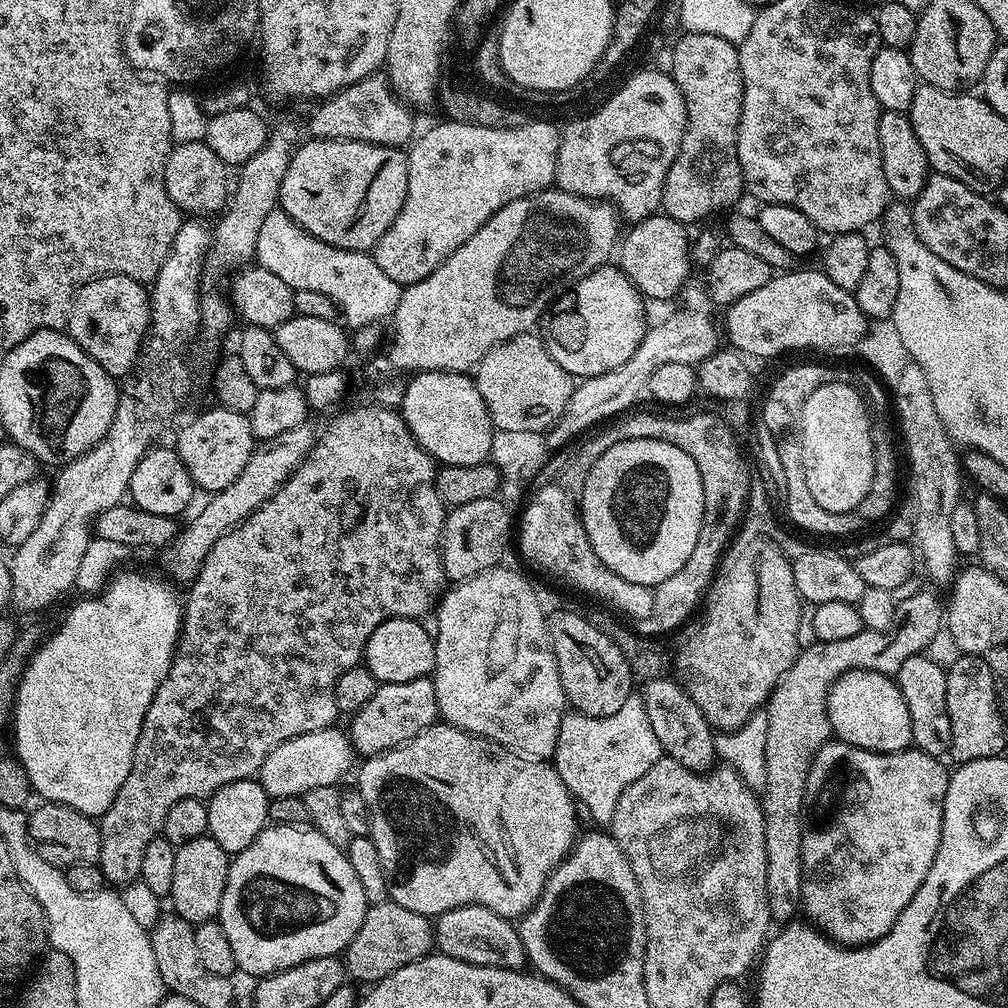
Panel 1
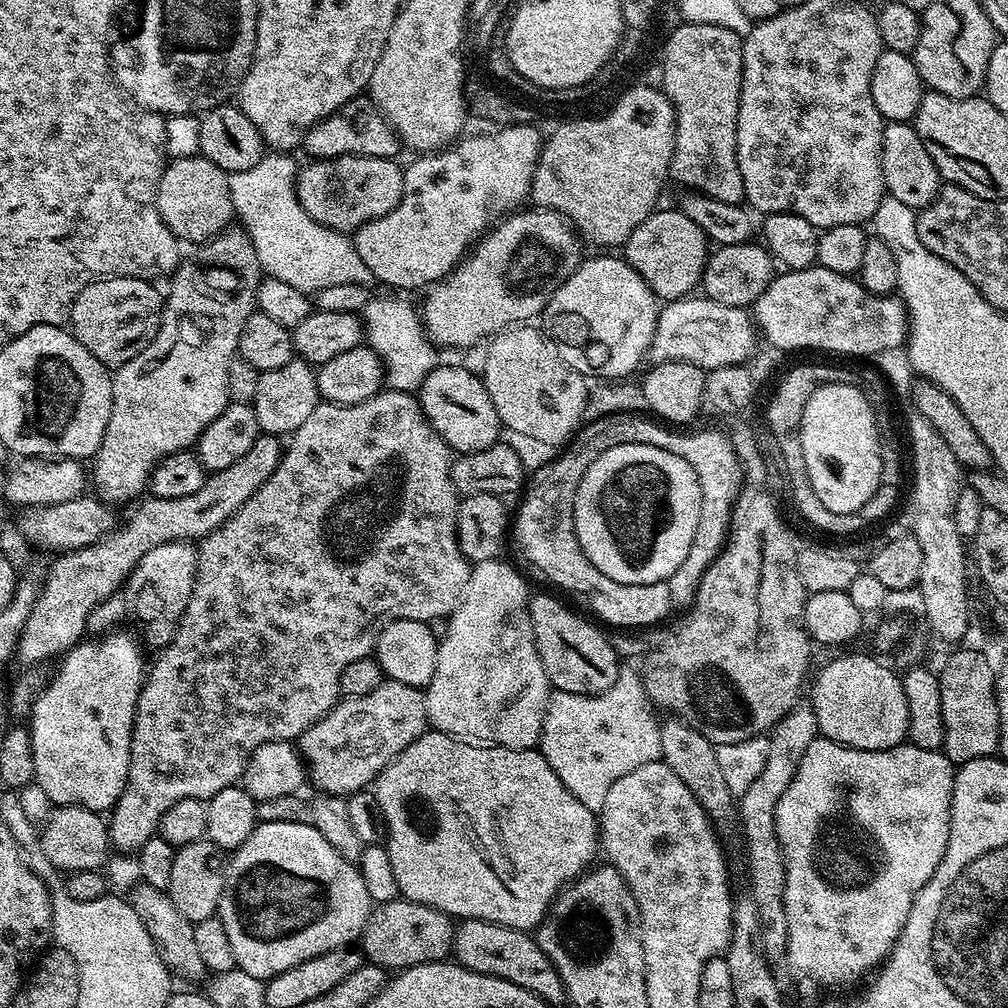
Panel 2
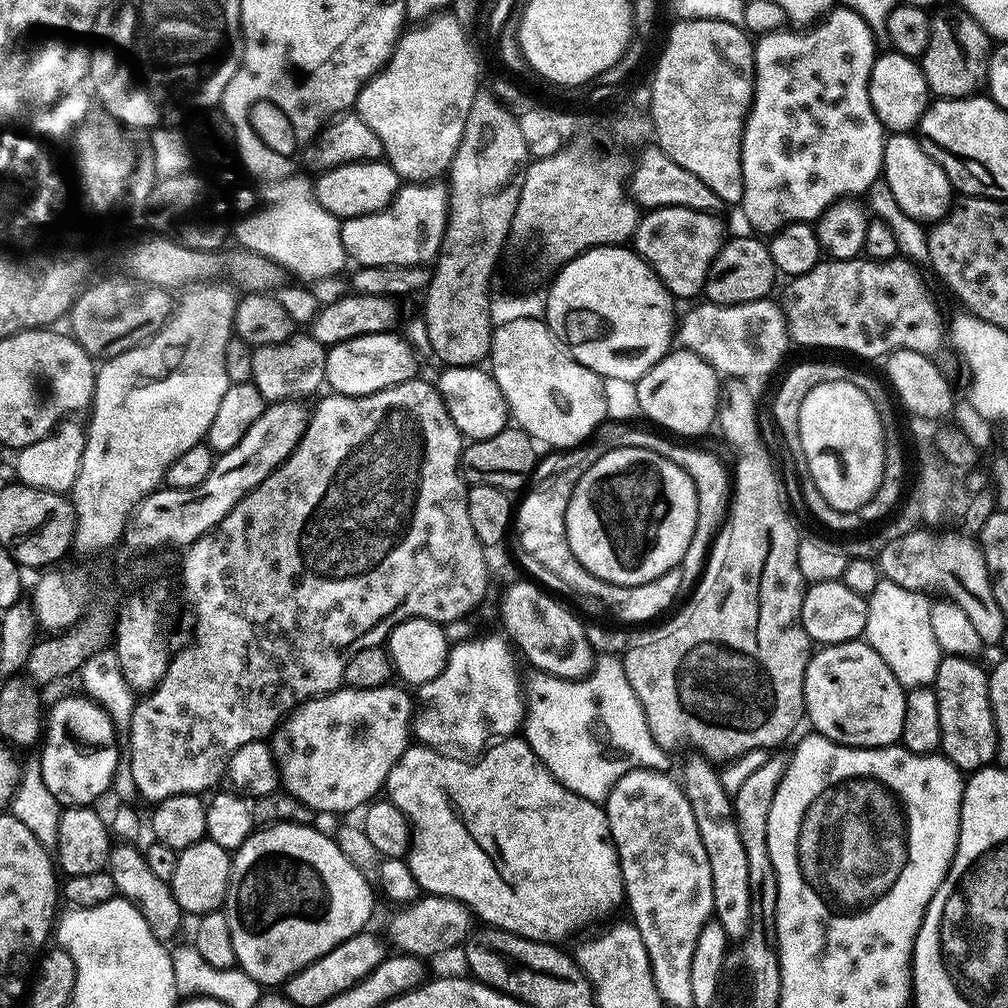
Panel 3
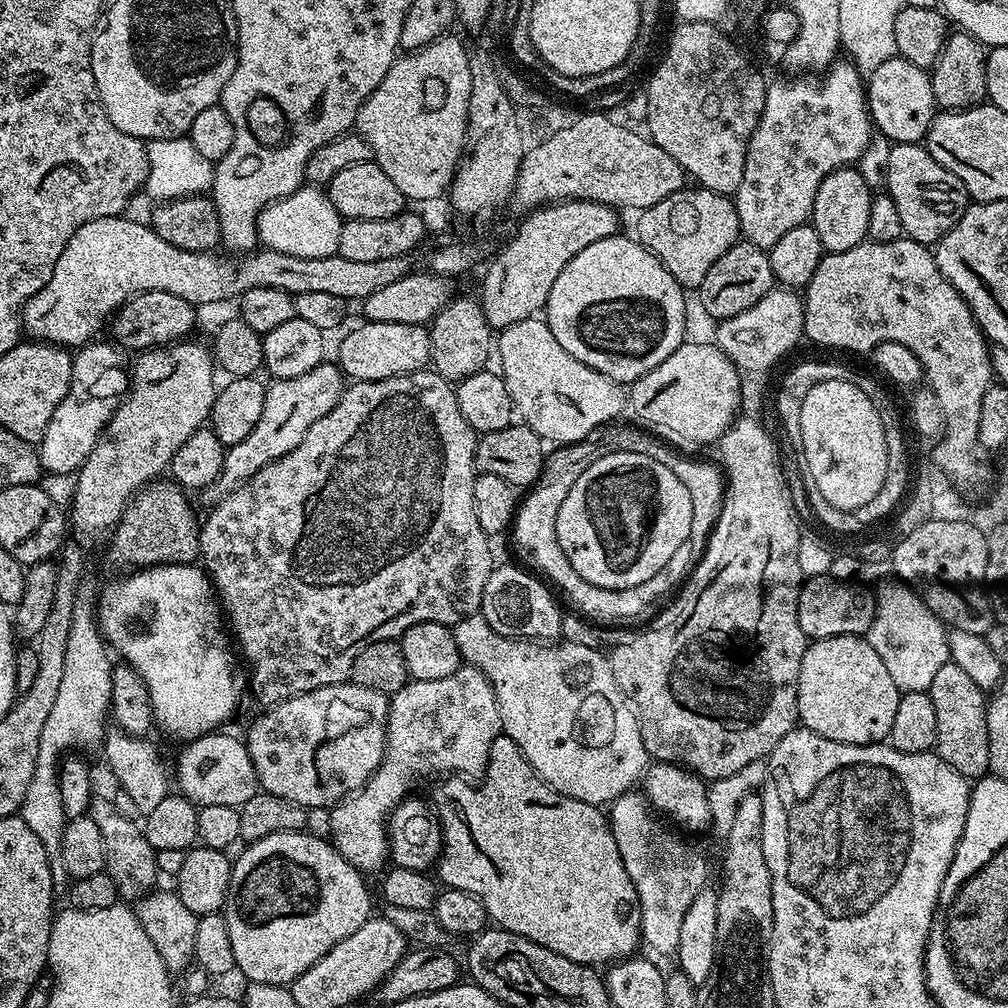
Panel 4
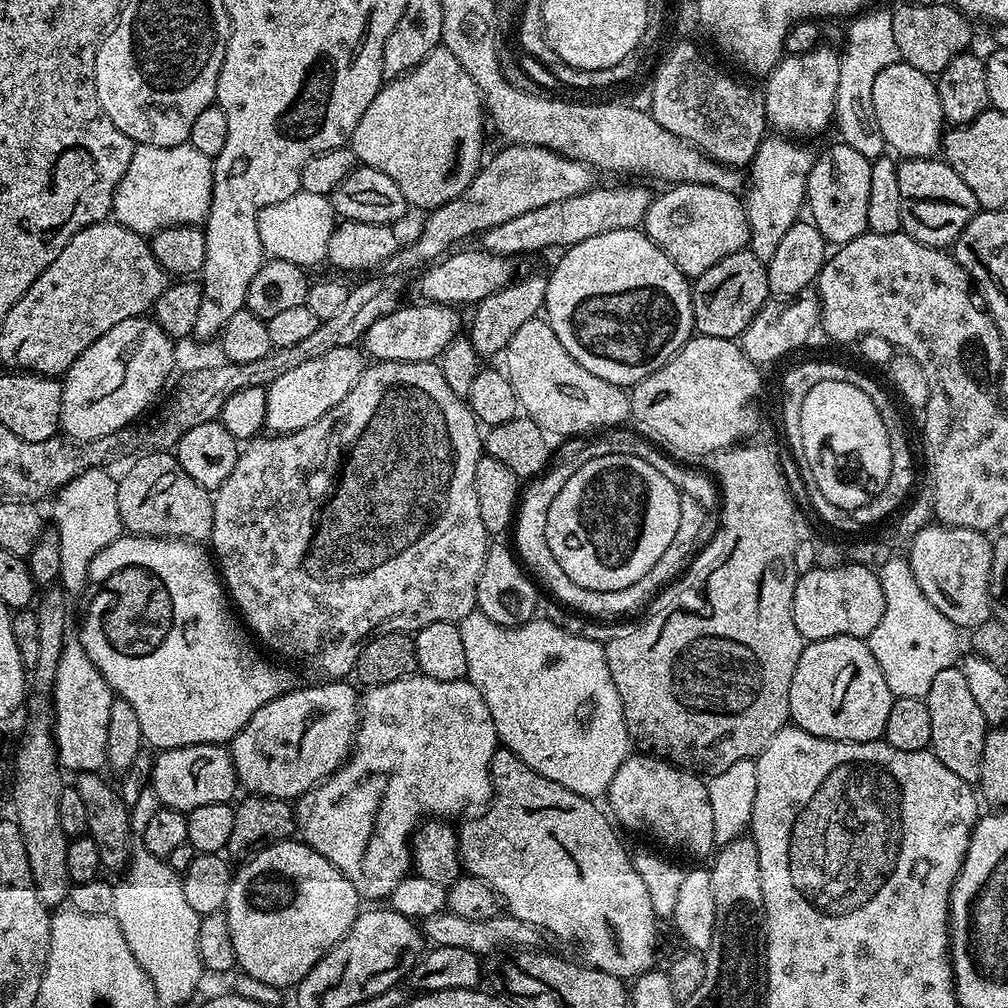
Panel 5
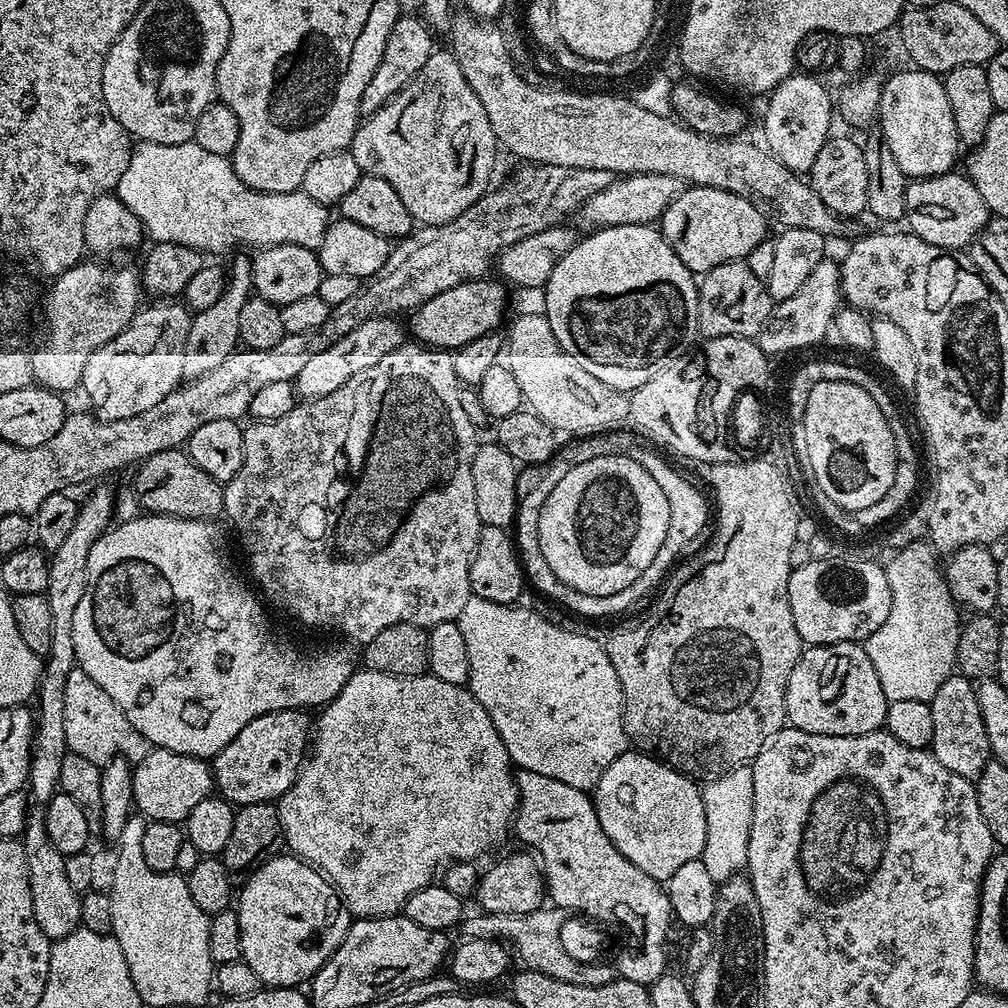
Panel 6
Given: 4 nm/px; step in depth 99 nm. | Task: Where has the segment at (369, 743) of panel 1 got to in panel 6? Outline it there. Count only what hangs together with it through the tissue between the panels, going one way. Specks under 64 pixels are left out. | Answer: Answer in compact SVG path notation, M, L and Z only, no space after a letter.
M299 708L278 710L246 722L238 734L217 756L211 757L210 767L214 788L229 804L276 802L290 790L300 773L300 766L310 748L310 716Z

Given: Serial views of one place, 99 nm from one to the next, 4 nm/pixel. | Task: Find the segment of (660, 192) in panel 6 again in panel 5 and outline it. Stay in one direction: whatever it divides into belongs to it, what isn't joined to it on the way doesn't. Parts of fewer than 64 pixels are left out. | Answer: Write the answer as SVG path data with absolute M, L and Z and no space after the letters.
M620 184L617 188L594 186L589 192L542 206L538 210L530 210L526 214L518 214L518 218L510 218L510 222L502 222L488 229L479 237L479 247L496 256L516 258L519 252L540 252L555 244L571 246L610 230L640 228L653 199L653 193L648 193L636 184Z

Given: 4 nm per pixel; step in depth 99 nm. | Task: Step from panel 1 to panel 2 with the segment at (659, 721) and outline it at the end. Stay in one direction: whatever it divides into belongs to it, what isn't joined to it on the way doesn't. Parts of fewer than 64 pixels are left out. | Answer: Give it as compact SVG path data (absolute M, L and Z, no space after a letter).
M668 718L668 721L663 721L660 724L660 759L674 770L674 774L678 774L678 778L682 778L682 782L686 782L686 790L698 798L713 821L728 820L731 816L733 819L734 797L718 766L716 745L699 730L691 728L685 720Z

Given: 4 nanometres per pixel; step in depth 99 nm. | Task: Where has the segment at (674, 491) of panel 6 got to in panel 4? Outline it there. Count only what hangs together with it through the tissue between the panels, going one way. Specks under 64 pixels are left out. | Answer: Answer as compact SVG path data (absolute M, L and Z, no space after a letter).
M620 423L603 424L601 428L595 428L586 440L553 447L544 457L544 468L540 471L539 478L525 495L529 496L519 501L516 518L510 529L510 537L516 543L516 552L525 560L523 563L533 564L528 566L535 569L561 597L564 595L582 615L589 616L592 620L628 620L631 616L642 615L651 604L659 605L683 585L690 575L690 565L694 560L687 547L680 548L678 554L670 558L670 562L666 562L666 566L662 566L658 574L654 574L654 578L646 578L646 582L639 586L630 586L626 590L606 590L602 586L586 582L586 578L582 578L582 574L578 574L578 570L570 566L566 554L562 554L562 546L558 546L556 537L558 506L562 506L570 486L574 486L578 478L582 478L582 470L586 470L586 466L594 466L594 462L598 462L598 458L606 454L646 454L655 461L677 457L677 449L673 445L652 435L647 428L635 423Z

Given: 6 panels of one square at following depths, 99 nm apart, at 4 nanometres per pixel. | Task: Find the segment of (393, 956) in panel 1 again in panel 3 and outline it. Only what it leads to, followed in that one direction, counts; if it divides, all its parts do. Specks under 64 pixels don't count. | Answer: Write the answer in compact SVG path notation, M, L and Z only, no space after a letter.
M424 894L420 899L403 905L389 918L386 940L391 947L392 944L396 947L393 949L397 953L429 958L428 956L434 955L435 952L448 952L451 948L459 949L473 928L474 917L461 900Z

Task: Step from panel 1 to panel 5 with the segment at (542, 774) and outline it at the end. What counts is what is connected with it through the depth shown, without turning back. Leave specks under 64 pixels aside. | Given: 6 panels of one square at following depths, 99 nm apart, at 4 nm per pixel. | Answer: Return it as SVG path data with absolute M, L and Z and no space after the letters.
M497 747L490 771L492 773L490 803L481 811L485 811L481 816L466 821L461 826L460 832L458 831L458 851L463 871L469 876L476 876L483 884L488 885L502 901L503 907L504 904L508 907L505 908L507 915L534 925L541 933L549 932L550 935L557 936L560 940L569 940L570 943L577 944L580 947L581 954L584 955L581 956L583 963L587 964L588 967L597 968L606 974L614 974L619 980L625 982L649 971L655 965L652 963L656 960L656 923L658 923L658 917L652 905L650 893L646 890L646 882L642 882L642 874L638 874L638 870L632 865L630 852L627 852L620 845L620 840L616 837L617 829L614 827L613 821L607 815L604 817L592 805L595 803L589 797L574 794L574 790L566 790L566 786L558 786L558 782L550 782L550 778L542 778L542 774L530 770L530 766L526 766L526 762L522 762L522 758L518 758L508 748Z

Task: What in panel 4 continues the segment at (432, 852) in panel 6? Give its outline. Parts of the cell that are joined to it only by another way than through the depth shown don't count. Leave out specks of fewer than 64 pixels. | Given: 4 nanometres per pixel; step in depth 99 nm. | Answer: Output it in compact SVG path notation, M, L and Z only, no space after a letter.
M461 666L450 678L403 684L388 701L388 741L376 773L363 788L348 793L331 809L332 847L362 874L379 873L388 860L386 818L411 793L412 783L431 772L464 774L467 768L487 765L488 751L499 735L496 695L478 669Z

